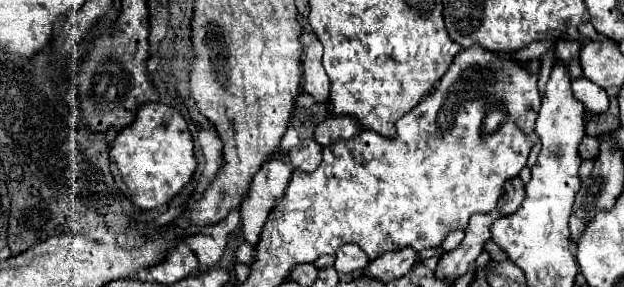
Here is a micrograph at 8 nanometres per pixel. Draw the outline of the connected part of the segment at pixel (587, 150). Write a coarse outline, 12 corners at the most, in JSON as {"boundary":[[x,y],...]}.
{"boundary":[[585,135],[579,143],[583,159],[595,159],[599,153],[599,137]]}

